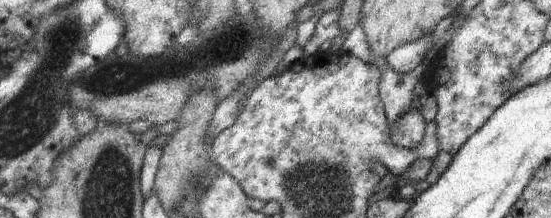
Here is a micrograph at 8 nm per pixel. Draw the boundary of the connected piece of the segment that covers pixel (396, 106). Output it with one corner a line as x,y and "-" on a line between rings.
421,62
410,72
397,74
389,66
385,66
379,75
377,82
377,94
383,104
385,118
388,126
393,126
395,120
399,120
411,106
411,94
417,81
423,79
426,66

